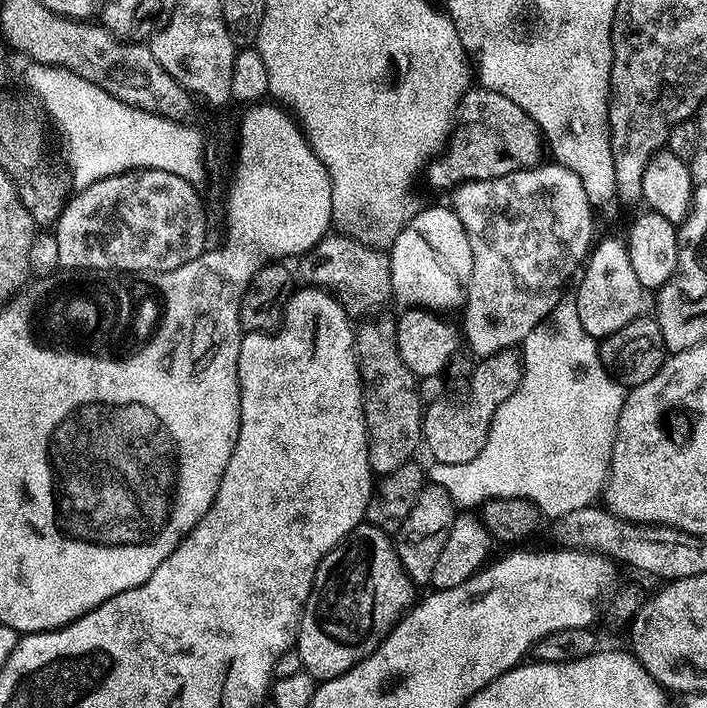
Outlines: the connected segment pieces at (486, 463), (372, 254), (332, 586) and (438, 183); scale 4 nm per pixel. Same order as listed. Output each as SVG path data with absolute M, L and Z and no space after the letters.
M574 303L557 304L550 317L551 324L552 328L541 327L524 340L520 384L498 406L478 458L470 458L465 464L433 463L432 469L427 469L427 479L443 490L453 505L461 504L464 507L461 509L472 510L489 498L518 498L528 500L541 517L555 518L589 507L595 501L592 499L603 493L626 389L600 364L597 341L582 328Z
M347 234L323 236L309 252L299 257L300 276L305 285L321 289L333 296L344 307L350 318L368 318L379 313L393 299L392 271L389 253L372 248Z
M367 522L358 525L348 539L322 558L314 574L312 589L300 615L300 627L296 629L294 650L300 655L301 669L309 672L317 682L346 674L346 670L366 659L380 645L397 620L408 611L414 600L412 591L414 585L398 562L396 545L389 533Z
M472 86L464 93L460 104L456 107L454 123L442 151L435 158L428 160L426 164L428 184L432 188L455 190L474 180L502 178L506 174L514 174L518 170L535 168L542 160L540 148L542 152L540 129L520 106L510 102L510 98L506 98L506 94L498 94L483 86Z

